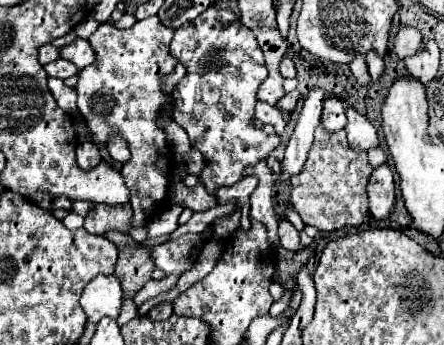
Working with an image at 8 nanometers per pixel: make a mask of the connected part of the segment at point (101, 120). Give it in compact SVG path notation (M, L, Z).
M149 17L145 21L137 21L131 29L113 29L113 25L103 23L93 37L89 37L89 43L97 55L95 63L79 71L79 83L77 83L77 109L85 117L89 129L93 131L95 139L105 145L105 141L113 133L121 133L131 149L131 161L123 165L121 175L131 189L131 207L133 207L133 227L141 227L147 221L153 219L159 211L157 207L167 205L167 193L169 193L169 179L165 177L167 171L173 167L173 153L171 147L165 141L165 133L157 127L157 115L159 109L169 101L161 93L161 77L171 73L177 65L177 59L169 51L169 43L173 39L173 29L165 29L157 17Z

